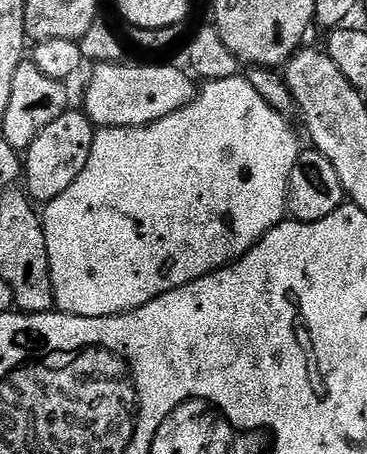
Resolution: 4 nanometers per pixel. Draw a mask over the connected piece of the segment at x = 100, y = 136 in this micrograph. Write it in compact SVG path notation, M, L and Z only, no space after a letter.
M236 74L228 80L205 82L204 88L197 90L192 99L182 109L170 113L170 117L162 117L162 121L151 123L149 127L105 127L97 130L92 136L90 157L78 173L74 185L66 189L58 197L54 197L42 211L44 241L48 254L48 273L52 282L52 297L57 311L65 315L78 317L110 317L124 315L127 311L138 309L158 297L162 293L170 293L190 281L198 281L198 277L206 277L211 271L217 271L227 263L245 255L256 242L270 229L282 222L288 205L288 178L290 169L302 154L302 146L296 140L292 127L285 116L275 111L254 85L250 85L247 77Z

